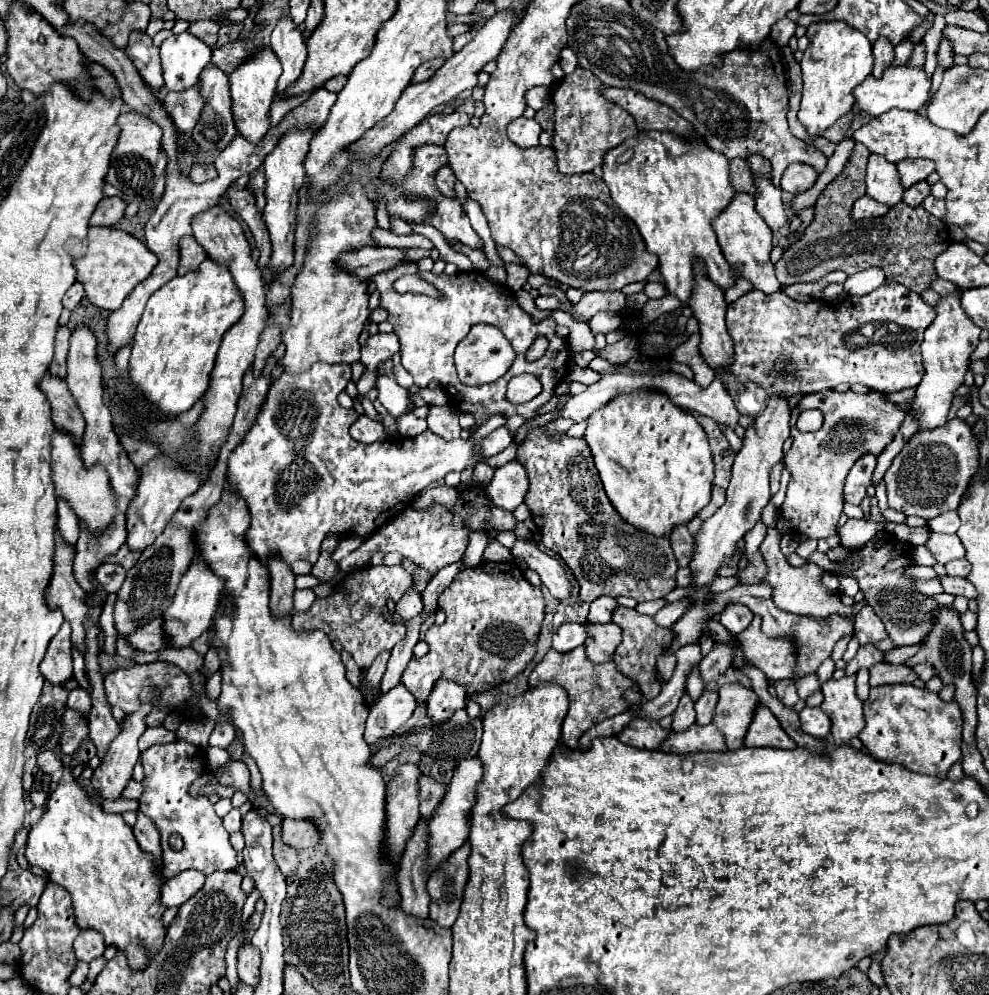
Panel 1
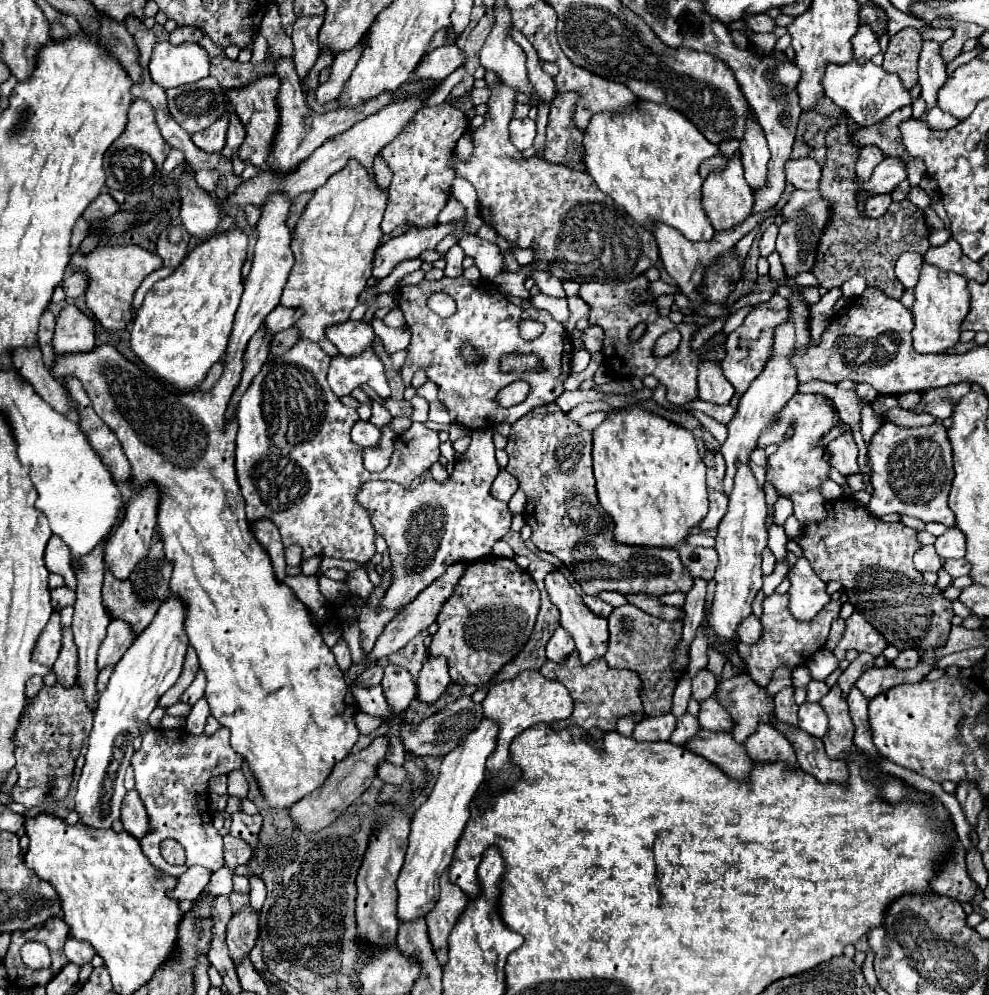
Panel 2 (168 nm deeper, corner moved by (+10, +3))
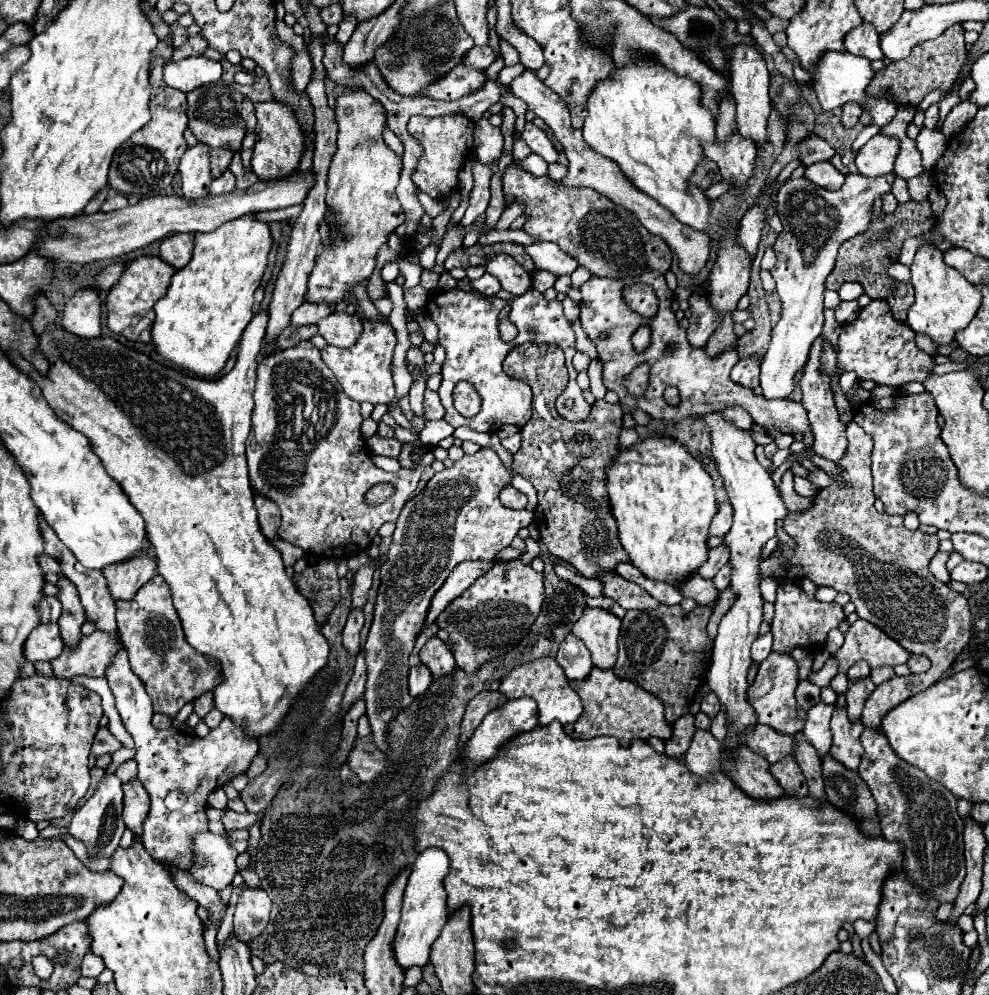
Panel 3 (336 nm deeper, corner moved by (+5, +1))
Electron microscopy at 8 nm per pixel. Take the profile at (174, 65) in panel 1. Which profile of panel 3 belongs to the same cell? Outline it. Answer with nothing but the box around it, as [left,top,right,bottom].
[164,55,222,93]

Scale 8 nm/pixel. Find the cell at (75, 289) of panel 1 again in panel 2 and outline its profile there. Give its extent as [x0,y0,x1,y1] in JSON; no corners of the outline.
[65,271,87,297]

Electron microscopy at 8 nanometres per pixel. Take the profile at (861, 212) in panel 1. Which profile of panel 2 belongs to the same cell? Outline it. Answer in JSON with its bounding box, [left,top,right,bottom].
[865,195,891,217]

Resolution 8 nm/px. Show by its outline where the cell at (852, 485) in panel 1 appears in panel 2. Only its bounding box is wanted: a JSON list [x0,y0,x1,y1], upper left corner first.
[827,431,859,475]

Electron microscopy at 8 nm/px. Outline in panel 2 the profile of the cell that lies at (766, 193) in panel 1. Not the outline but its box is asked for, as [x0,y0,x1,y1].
[741,115,771,189]

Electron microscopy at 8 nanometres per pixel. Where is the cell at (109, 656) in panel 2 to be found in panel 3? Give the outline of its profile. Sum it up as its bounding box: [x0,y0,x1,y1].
[52,631,124,679]

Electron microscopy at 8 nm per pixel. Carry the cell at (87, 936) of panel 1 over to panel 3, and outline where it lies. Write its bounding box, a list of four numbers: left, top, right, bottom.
[80,953,104,977]

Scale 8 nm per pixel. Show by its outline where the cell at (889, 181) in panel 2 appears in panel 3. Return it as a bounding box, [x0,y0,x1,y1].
[760,173,896,399]

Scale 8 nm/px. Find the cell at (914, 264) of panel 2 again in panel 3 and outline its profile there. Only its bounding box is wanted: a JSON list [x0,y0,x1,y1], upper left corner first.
[888,263,910,283]

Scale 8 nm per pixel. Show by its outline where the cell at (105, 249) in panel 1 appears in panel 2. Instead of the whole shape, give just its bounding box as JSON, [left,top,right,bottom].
[71,245,163,329]

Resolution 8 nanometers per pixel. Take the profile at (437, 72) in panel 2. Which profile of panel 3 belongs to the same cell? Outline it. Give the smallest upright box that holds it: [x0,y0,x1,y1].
[460,45,496,69]

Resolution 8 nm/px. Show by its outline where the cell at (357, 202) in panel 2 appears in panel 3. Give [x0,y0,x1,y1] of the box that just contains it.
[304,91,404,311]

